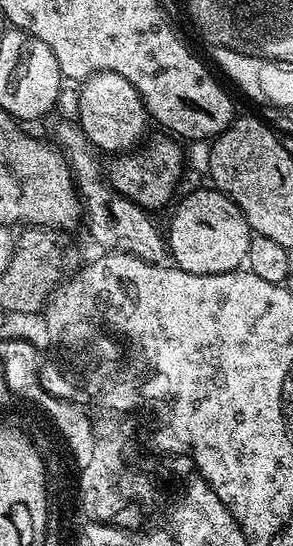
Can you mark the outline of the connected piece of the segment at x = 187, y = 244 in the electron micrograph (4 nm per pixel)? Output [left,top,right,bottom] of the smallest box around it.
[165,187,253,275]

